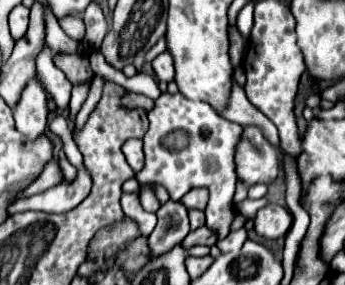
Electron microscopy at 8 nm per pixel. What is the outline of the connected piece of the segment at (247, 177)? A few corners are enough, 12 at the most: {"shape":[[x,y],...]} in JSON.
{"shape":[[257,127],[235,149],[237,177],[249,187],[279,175],[279,153]]}

